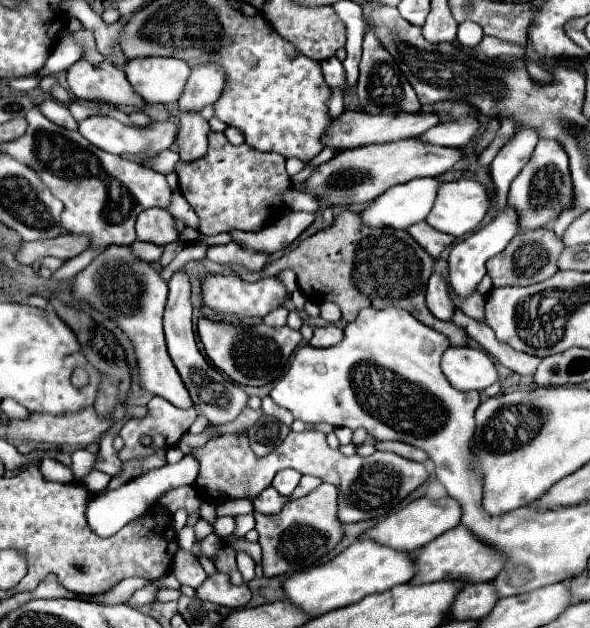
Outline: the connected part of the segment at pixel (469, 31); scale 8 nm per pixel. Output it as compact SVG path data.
M471 21L461 23L461 47L475 47L483 39L483 29Z

